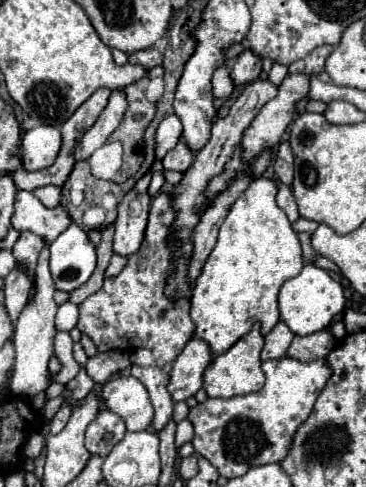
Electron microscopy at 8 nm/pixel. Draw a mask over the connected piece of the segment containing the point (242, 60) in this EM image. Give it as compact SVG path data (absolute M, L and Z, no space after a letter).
M244 51L238 61L234 63L230 77L234 81L234 85L248 85L254 79L258 79L258 75L262 73L262 59L256 57L252 51Z

